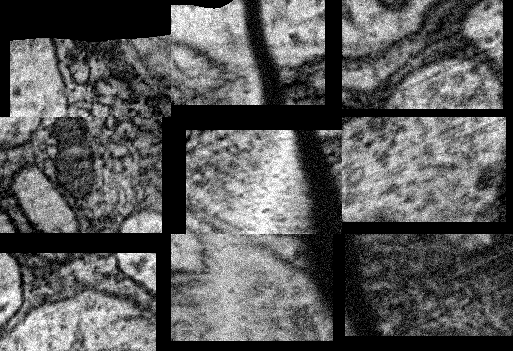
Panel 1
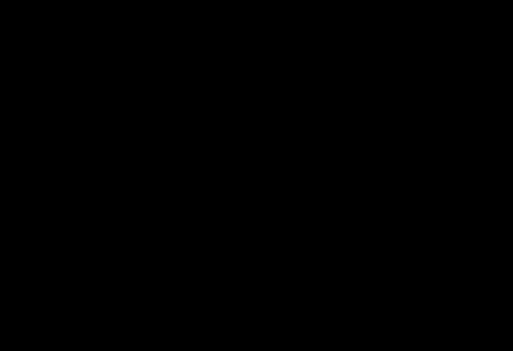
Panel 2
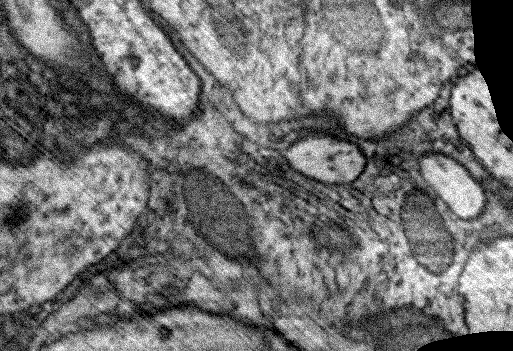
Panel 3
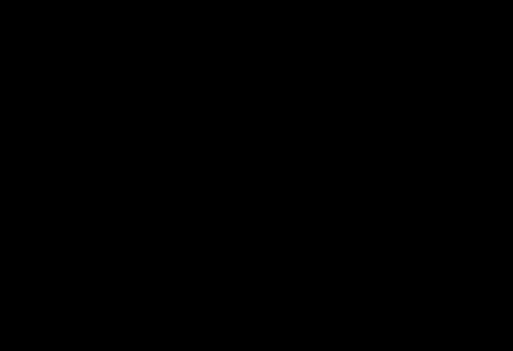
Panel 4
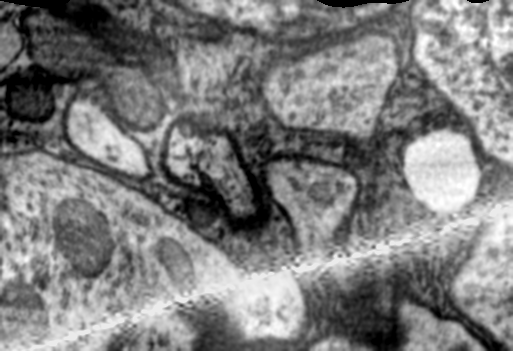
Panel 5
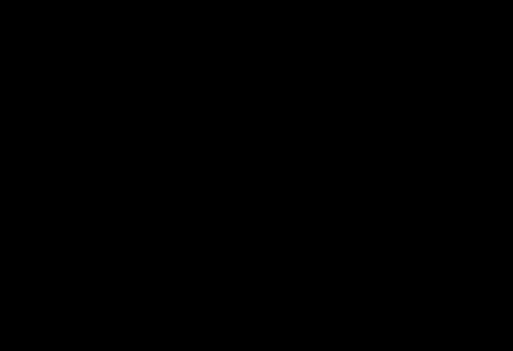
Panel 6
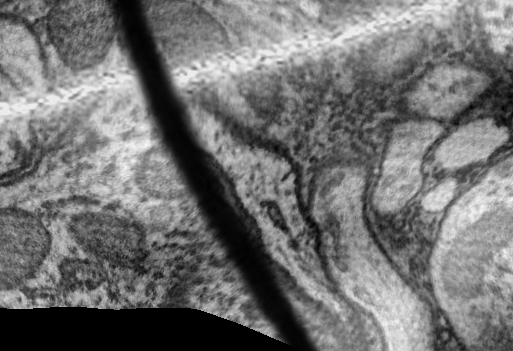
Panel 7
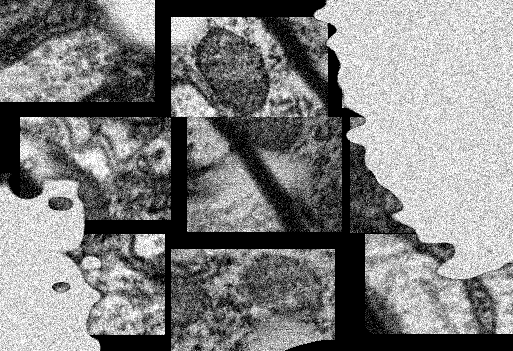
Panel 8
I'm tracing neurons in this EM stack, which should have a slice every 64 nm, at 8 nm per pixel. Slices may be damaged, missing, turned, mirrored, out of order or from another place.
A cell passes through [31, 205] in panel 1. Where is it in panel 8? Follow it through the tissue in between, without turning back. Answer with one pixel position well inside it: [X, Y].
[187, 105]

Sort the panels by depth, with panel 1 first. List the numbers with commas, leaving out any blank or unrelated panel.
1, 3, 8, 7, 5

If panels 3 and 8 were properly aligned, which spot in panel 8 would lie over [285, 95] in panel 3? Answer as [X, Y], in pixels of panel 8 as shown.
[211, 224]

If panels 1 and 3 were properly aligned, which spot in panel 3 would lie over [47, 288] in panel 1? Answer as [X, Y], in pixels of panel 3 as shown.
[428, 115]

